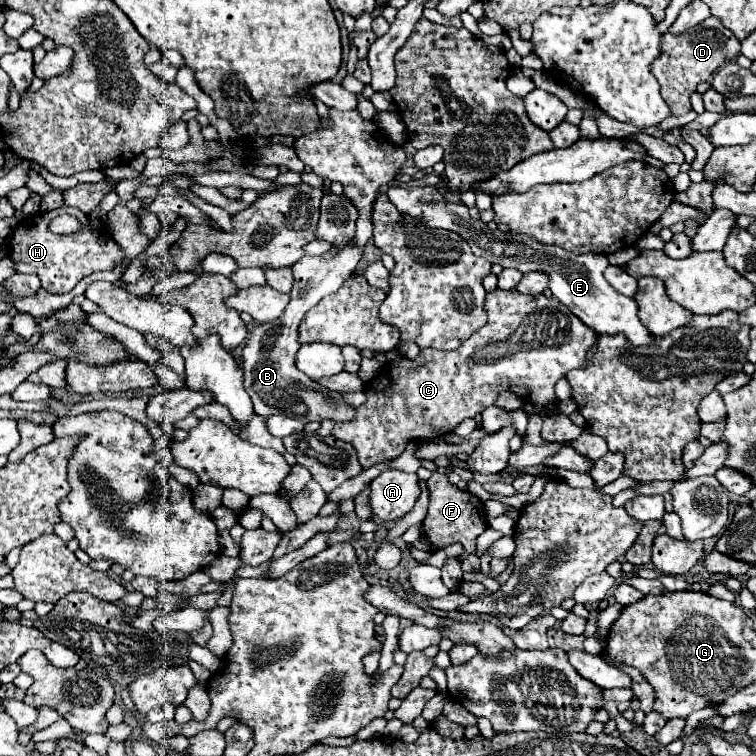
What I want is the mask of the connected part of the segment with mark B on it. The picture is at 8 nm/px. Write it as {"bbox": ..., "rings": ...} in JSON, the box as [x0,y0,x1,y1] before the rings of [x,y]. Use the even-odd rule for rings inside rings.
{"bbox":[243,240,361,424],"rings":[[[349,240],[339,252],[325,260],[321,256],[303,256],[299,262],[293,264],[293,288],[289,292],[291,300],[285,306],[281,318],[275,322],[257,324],[243,346],[243,374],[245,374],[245,390],[249,392],[255,412],[263,416],[271,414],[285,414],[291,418],[297,418],[301,422],[323,422],[325,418],[331,418],[335,424],[353,420],[355,408],[347,406],[339,392],[325,390],[323,386],[317,386],[311,378],[301,374],[295,366],[295,354],[297,346],[297,334],[299,334],[299,322],[305,316],[307,310],[311,310],[315,304],[319,304],[321,298],[327,294],[333,294],[341,288],[341,284],[355,272],[357,264],[361,260],[361,248],[355,248],[355,240]]]}

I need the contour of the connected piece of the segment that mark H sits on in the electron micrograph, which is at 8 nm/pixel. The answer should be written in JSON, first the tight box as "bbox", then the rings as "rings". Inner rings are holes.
{"bbox":[9,206,123,294],"rings":[[[61,206],[51,212],[39,212],[35,216],[27,216],[25,220],[21,220],[17,224],[17,228],[13,230],[11,240],[9,240],[15,270],[39,276],[41,286],[51,294],[65,294],[65,292],[71,292],[75,288],[75,284],[81,278],[89,276],[91,272],[115,268],[123,260],[121,248],[117,246],[117,242],[111,236],[107,236],[105,232],[91,230],[91,228],[87,228],[87,224],[89,222],[81,210],[67,208],[67,206]],[[59,214],[75,216],[85,228],[81,232],[75,232],[69,236],[57,236],[57,234],[49,232],[47,226],[49,226],[51,218],[55,218]]]}

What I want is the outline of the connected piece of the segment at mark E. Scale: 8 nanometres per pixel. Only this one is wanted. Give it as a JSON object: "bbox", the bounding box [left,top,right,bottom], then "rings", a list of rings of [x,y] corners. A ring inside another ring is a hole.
{"bbox":[491,230,653,346],"rings":[[[495,230],[495,246],[491,246],[491,262],[499,262],[503,268],[515,268],[523,274],[535,272],[535,270],[547,274],[549,276],[549,290],[553,292],[553,296],[557,300],[561,300],[577,318],[581,318],[597,334],[619,334],[619,332],[623,332],[631,346],[653,344],[653,334],[649,334],[645,330],[645,326],[641,324],[641,320],[637,318],[637,302],[633,302],[633,298],[621,296],[617,290],[613,290],[609,286],[609,282],[605,282],[603,270],[609,266],[607,256],[603,256],[603,254],[571,254],[571,252],[559,248],[559,246],[547,246],[533,236],[523,236],[523,234],[511,234],[509,236],[509,234],[501,234],[501,232],[497,234],[497,230]]]}

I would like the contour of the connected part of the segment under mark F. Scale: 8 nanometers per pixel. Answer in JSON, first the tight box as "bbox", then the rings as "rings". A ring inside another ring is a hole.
{"bbox":[421,472,487,560],"rings":[[[441,472],[431,474],[431,478],[427,480],[427,490],[429,490],[429,510],[427,510],[427,516],[421,524],[423,538],[429,544],[433,544],[435,548],[445,548],[449,544],[459,542],[463,546],[463,552],[457,556],[457,560],[463,560],[471,554],[477,554],[475,540],[487,528],[483,502],[477,496],[473,496],[471,492],[463,492],[457,486],[449,484],[447,474],[441,474]]]}

